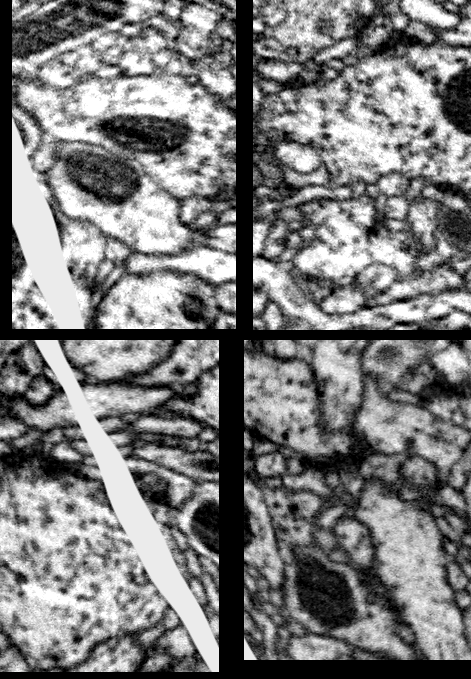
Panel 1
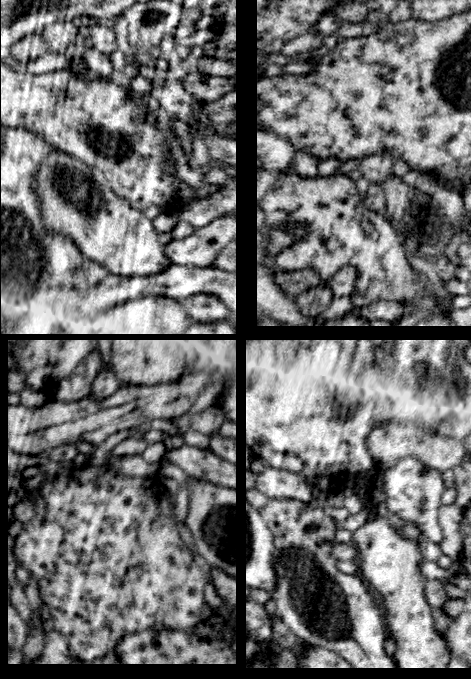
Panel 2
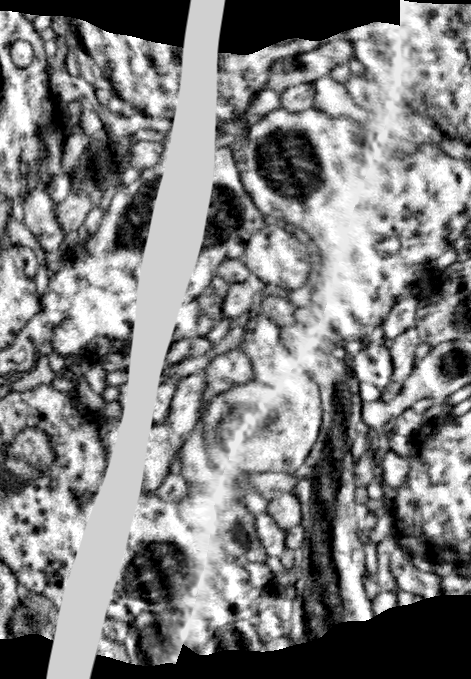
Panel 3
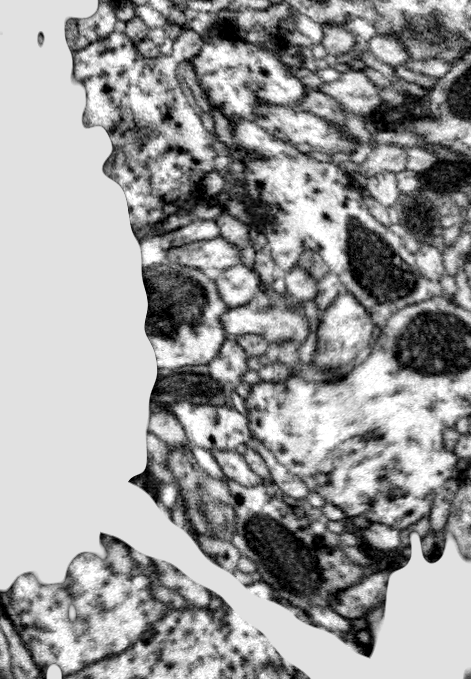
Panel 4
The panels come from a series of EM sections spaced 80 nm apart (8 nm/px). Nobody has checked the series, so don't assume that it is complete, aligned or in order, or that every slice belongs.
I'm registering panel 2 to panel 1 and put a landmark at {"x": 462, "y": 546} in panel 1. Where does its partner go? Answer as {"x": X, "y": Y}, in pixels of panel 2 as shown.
{"x": 447, "y": 560}

